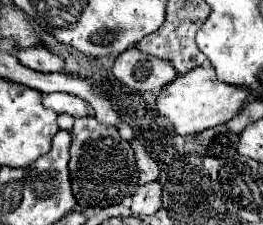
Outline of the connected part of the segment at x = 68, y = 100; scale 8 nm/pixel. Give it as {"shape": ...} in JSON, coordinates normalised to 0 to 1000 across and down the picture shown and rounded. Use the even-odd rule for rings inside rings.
{"shape":[[[179,413],[163,422],[163,467],[217,502],[262,502],[278,520],[316,520],[338,502],[323,449],[262,413]]]}

